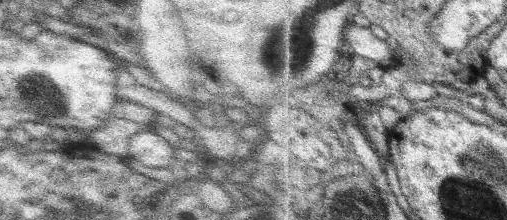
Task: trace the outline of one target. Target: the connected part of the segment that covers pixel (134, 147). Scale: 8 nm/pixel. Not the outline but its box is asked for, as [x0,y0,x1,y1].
[129,129,176,170]

